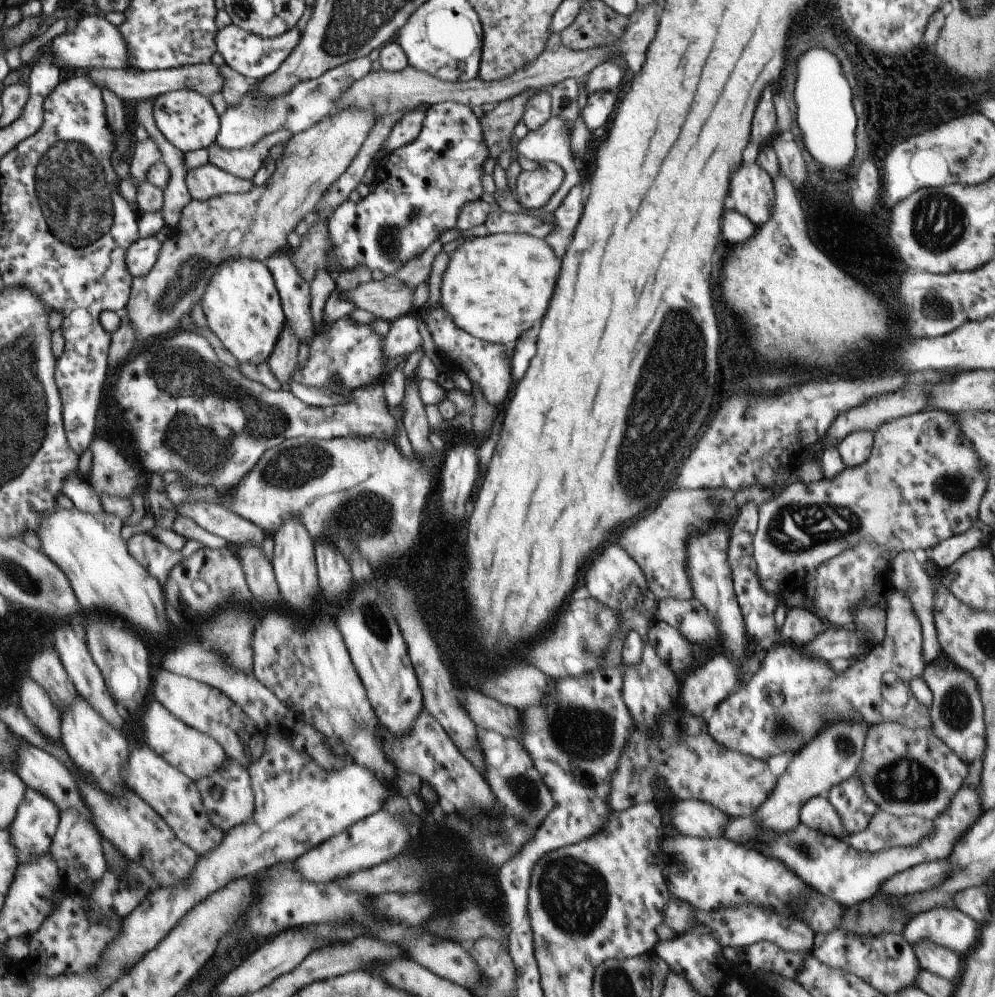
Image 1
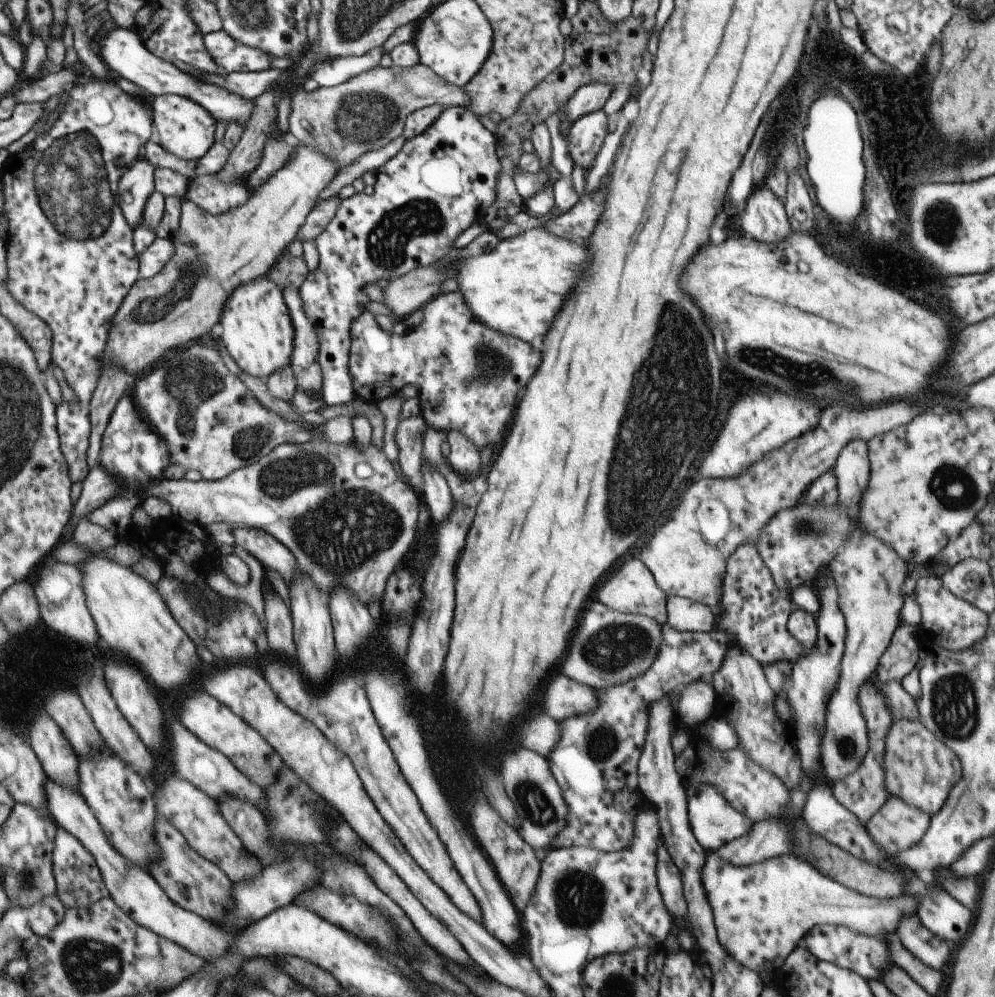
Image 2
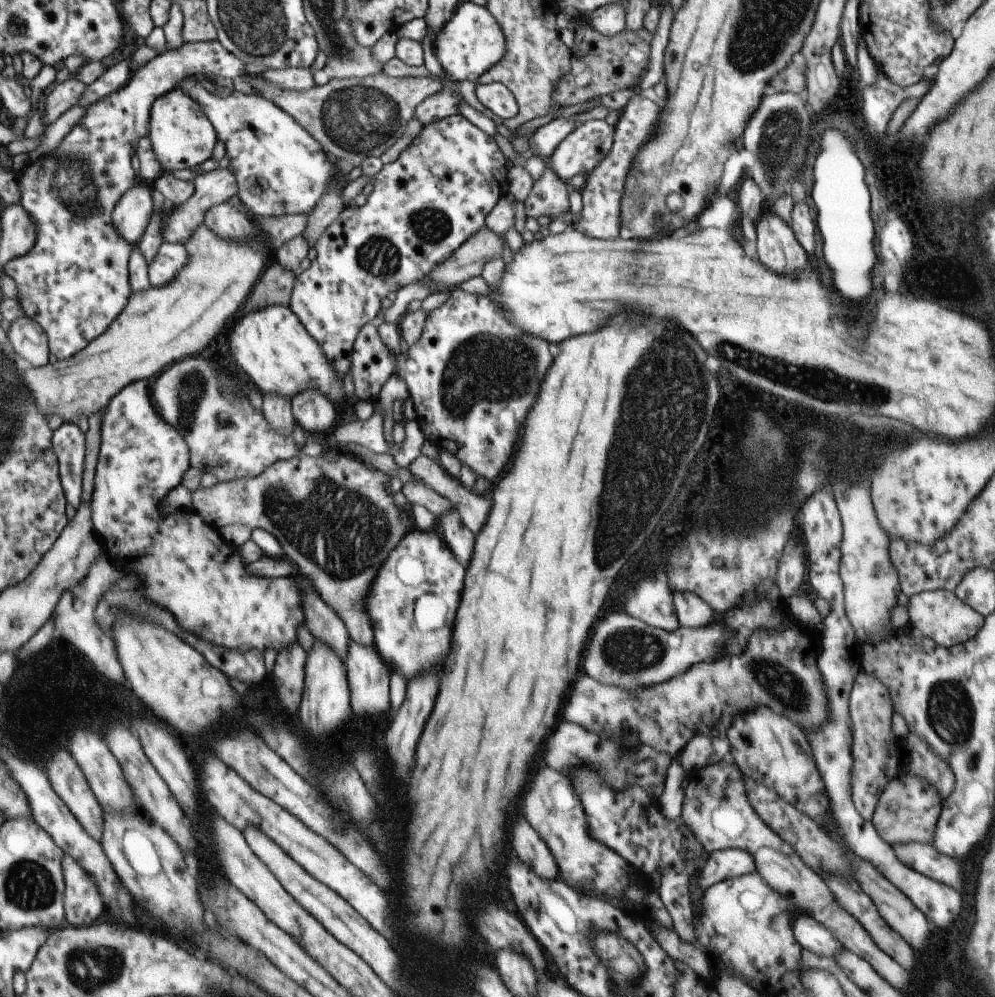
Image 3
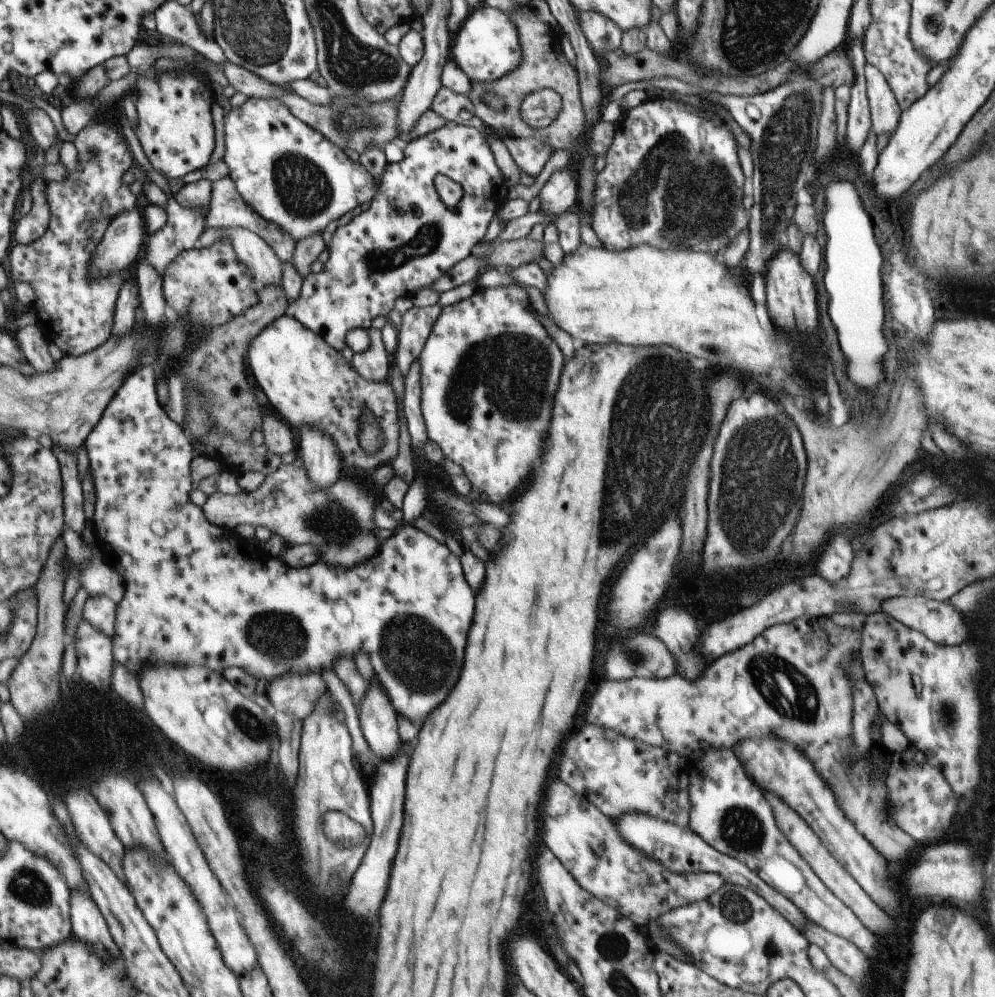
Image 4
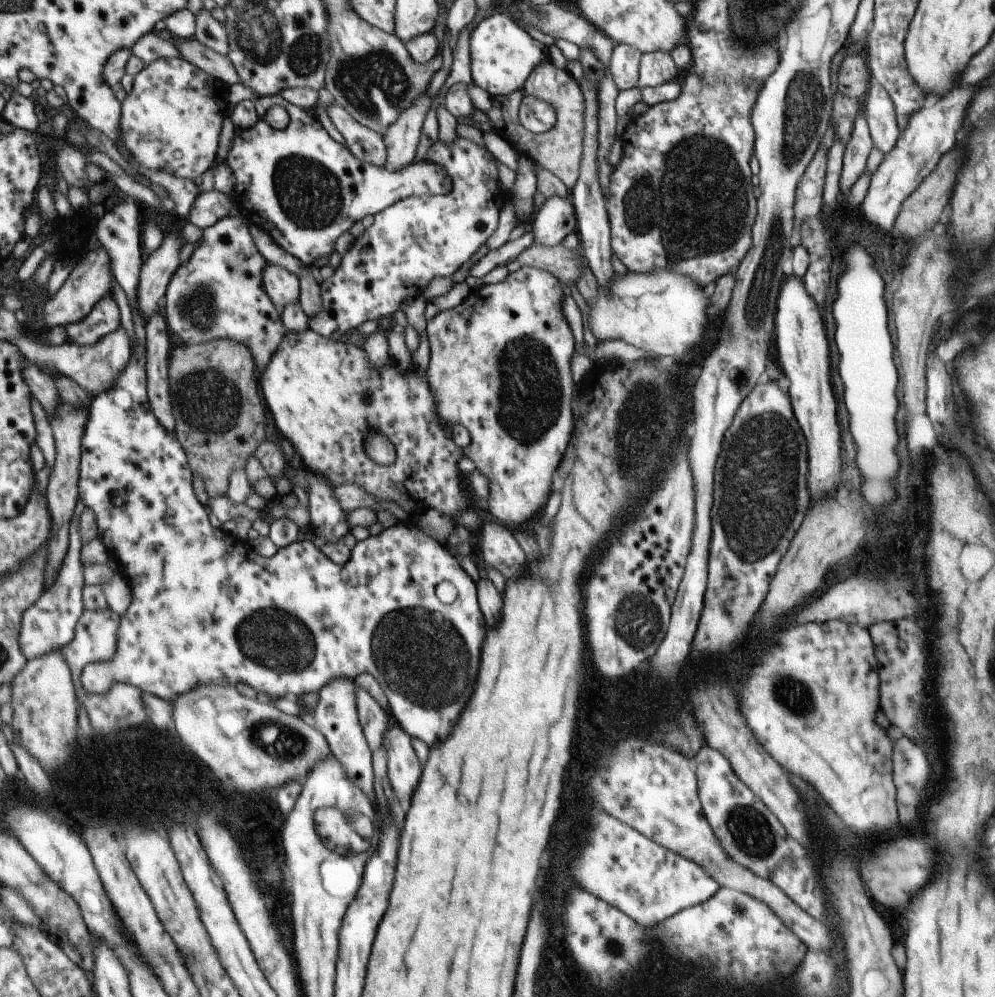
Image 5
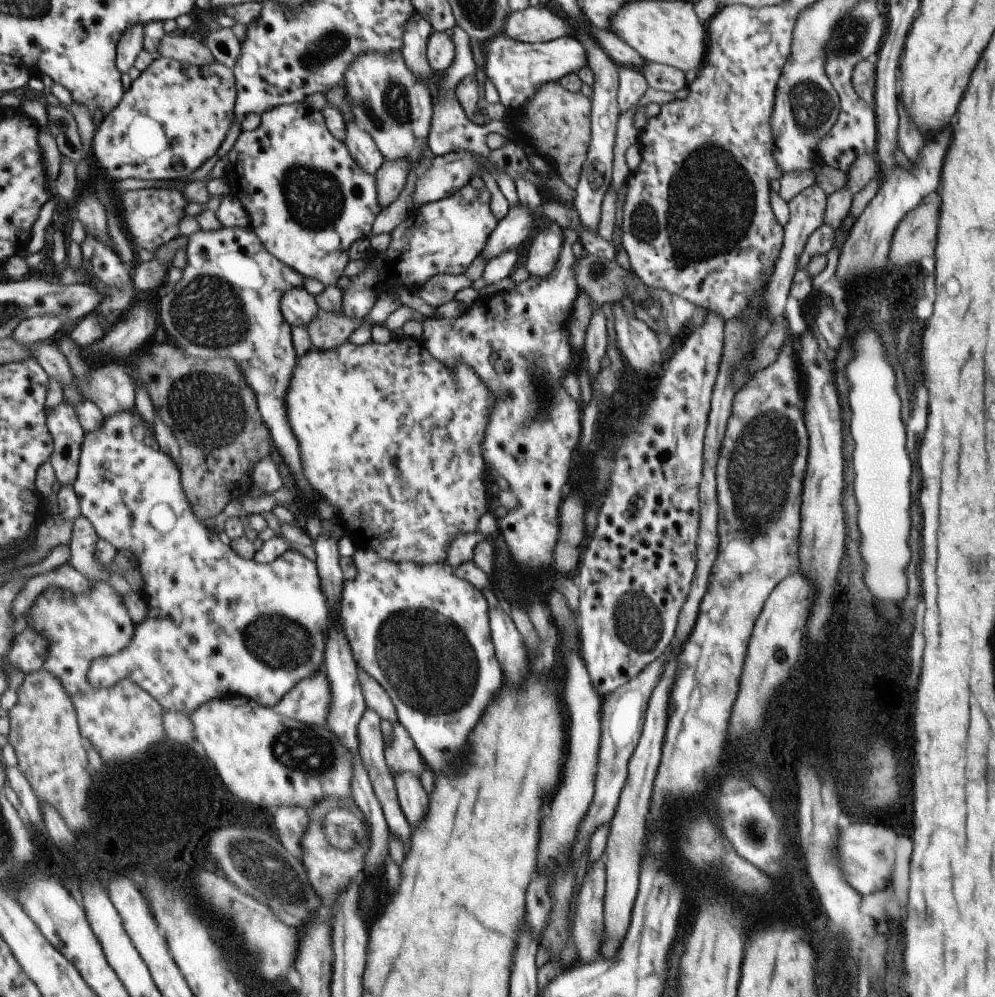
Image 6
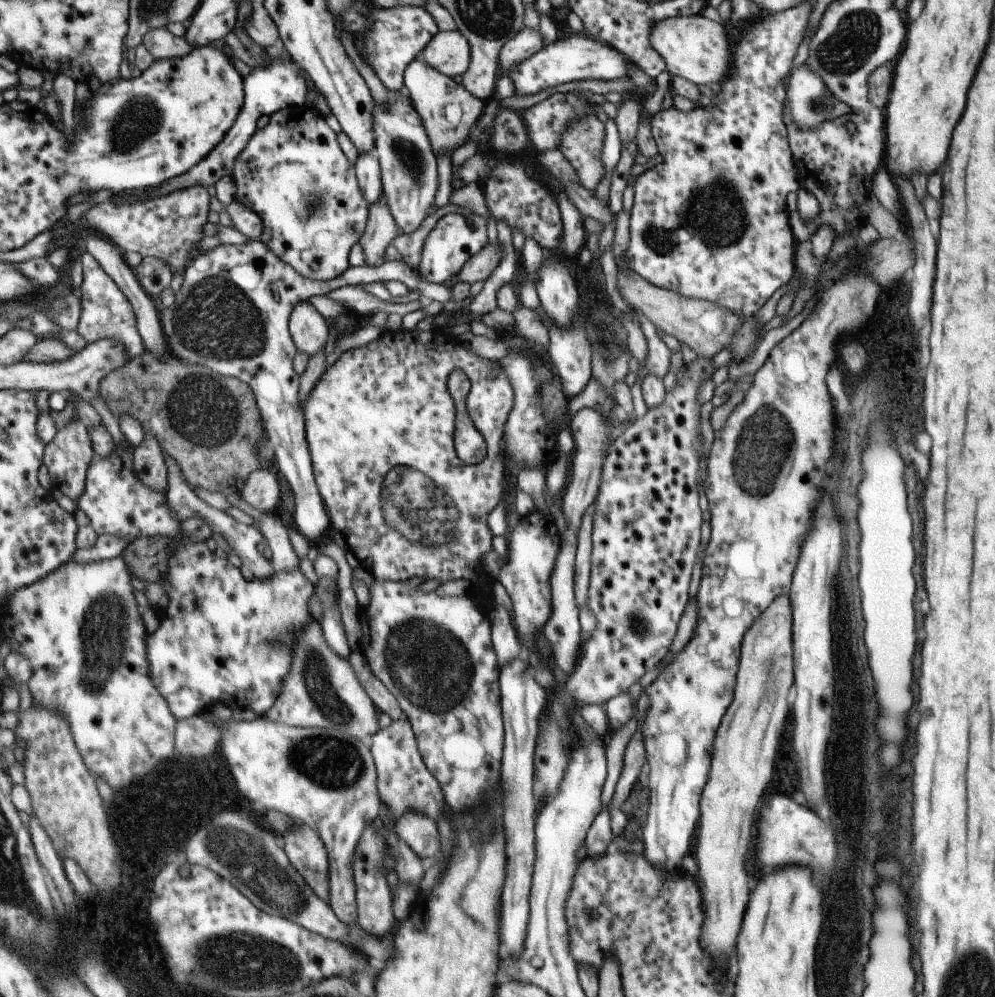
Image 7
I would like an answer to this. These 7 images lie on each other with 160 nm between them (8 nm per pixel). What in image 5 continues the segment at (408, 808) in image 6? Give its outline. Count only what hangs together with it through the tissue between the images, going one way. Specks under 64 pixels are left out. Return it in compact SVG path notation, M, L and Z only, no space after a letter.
M390 718L381 745L385 748L387 757L385 780L397 796L401 808L407 810L409 798L419 782L421 772L411 748L410 738Z

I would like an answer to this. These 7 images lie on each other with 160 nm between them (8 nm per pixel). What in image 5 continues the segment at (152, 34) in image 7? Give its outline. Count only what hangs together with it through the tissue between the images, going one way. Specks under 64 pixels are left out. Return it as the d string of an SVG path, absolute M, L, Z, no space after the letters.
M193 38L175 41L175 46L180 52L180 57L189 64L195 65L228 86L239 83L237 73L226 56L214 53Z

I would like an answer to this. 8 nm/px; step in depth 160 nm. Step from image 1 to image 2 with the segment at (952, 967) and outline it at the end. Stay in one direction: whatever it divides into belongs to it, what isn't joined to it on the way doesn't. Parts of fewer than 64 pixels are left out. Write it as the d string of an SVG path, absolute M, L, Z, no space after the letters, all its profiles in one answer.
M913 914L901 918L895 933L901 944L925 966L939 972L939 968L945 964L949 948L945 946L945 942L939 942L925 926L921 926L921 922Z

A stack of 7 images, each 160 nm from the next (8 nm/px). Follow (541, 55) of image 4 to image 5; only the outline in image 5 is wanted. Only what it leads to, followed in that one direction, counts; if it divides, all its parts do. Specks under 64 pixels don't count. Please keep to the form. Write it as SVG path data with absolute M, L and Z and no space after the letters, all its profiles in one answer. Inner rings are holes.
M543 61L529 73L521 90L505 96L492 97L492 105L485 113L492 122L493 131L509 140L511 148L541 165L554 174L570 191L577 182L583 140L584 98L580 88L566 70L559 70L550 61ZM523 97L533 97L547 102L555 113L554 125L545 132L532 133L521 126L518 121L518 108Z

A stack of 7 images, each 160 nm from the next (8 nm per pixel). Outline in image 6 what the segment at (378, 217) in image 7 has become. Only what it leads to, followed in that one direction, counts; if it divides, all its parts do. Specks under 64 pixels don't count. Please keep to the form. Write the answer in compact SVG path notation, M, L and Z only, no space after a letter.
M404 159L392 163L384 160L379 170L376 170L373 177L376 182L376 199L381 209L387 208L397 198L407 180L408 171L409 164Z

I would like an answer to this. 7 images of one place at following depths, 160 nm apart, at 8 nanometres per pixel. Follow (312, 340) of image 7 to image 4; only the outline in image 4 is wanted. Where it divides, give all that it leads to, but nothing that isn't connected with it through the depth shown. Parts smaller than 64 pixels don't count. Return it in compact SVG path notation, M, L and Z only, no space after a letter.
M243 227L206 228L199 235L197 247L208 247L223 237L231 243L237 260L251 272L255 282L281 286L282 262L276 254L255 234Z

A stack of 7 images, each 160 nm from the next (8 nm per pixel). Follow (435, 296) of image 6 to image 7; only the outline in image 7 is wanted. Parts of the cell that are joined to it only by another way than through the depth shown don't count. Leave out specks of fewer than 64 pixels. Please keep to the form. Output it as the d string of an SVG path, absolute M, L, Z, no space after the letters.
M343 285L326 293L327 298L345 305L349 311L370 318L376 312L382 311L387 314L397 313L404 316L409 312L424 307L425 301L418 299L408 303L393 303L380 300L369 292L366 292L361 285Z

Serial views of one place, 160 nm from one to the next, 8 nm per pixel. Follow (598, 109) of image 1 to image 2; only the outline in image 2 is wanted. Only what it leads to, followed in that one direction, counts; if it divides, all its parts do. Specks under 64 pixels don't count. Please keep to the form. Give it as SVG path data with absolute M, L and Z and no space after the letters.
M595 111L580 116L567 129L567 154L573 166L588 170L607 134L606 122L603 111Z

